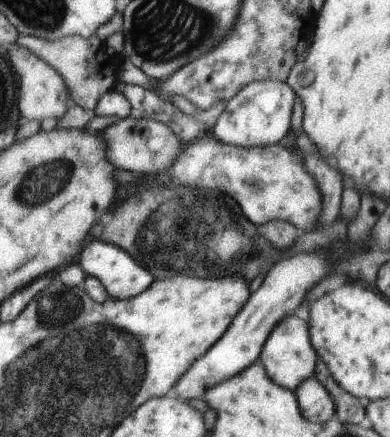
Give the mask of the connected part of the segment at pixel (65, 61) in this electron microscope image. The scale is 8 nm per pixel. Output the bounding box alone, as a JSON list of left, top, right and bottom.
[16,34,120,110]

